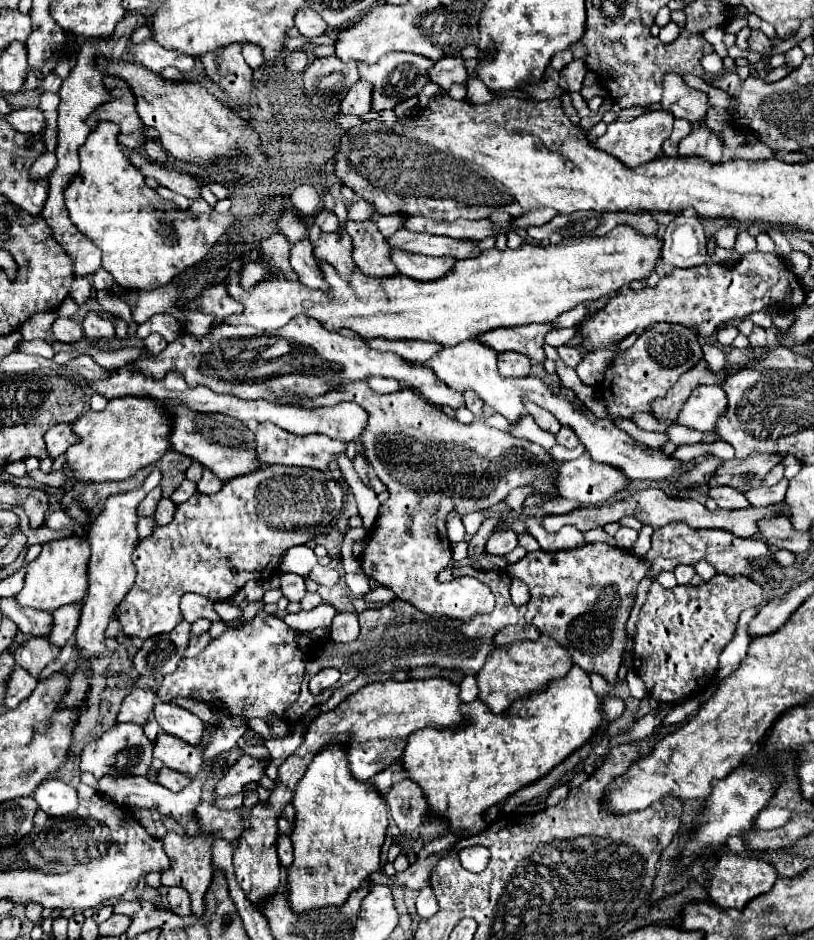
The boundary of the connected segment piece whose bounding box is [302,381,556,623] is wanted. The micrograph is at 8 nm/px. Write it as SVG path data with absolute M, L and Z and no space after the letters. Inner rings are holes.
M354 381L346 385L344 391L330 391L318 399L304 399L304 407L328 407L340 401L354 401L368 411L368 425L364 429L364 453L370 465L374 467L378 479L386 485L390 499L380 505L378 519L364 537L366 547L360 555L360 567L366 577L392 589L398 599L412 603L426 615L438 615L450 623L468 623L478 615L490 613L494 609L494 595L490 589L474 577L461 576L452 582L438 583L436 575L452 561L450 541L446 537L446 519L448 513L458 513L460 517L472 511L484 511L500 503L508 491L524 485L532 485L534 493L552 499L556 491L556 477L548 471L556 471L556 461L540 445L528 443L524 439L514 439L510 433L486 427L476 421L472 425L462 425L446 417L442 409L430 405L414 391L398 391L390 395L374 393L366 381Z

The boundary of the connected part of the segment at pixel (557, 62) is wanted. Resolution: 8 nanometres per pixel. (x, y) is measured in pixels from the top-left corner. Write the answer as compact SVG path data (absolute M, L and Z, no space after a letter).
M566 49L566 51L560 51L560 53L556 53L554 57L552 57L552 67L556 69L556 71L562 71L570 61L572 61L574 57L572 57L572 53Z

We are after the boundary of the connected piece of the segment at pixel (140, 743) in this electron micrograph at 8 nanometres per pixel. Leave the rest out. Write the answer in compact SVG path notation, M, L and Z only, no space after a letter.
M116 723L100 739L88 743L80 755L80 769L92 773L96 779L100 779L102 775L122 777L122 773L146 775L150 763L152 763L152 741L144 735L144 729L140 725L132 723Z

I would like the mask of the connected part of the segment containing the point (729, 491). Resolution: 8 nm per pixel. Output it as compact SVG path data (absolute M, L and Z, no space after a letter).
M714 487L708 491L708 495L718 503L720 509L746 509L746 507L750 507L746 495L732 489L732 487Z

